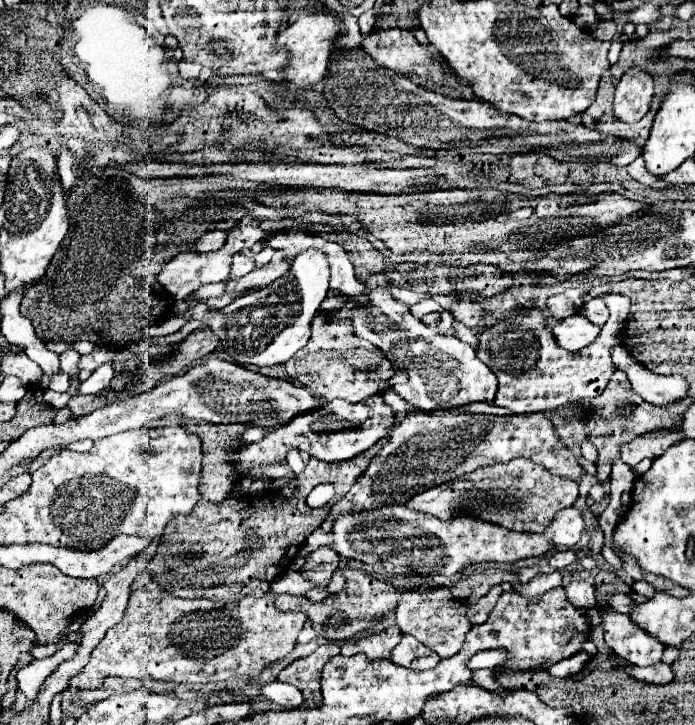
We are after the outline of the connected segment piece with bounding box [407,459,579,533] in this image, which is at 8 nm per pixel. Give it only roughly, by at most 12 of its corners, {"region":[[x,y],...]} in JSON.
{"region":[[529,459],[477,469],[407,505],[543,533],[573,479]]}

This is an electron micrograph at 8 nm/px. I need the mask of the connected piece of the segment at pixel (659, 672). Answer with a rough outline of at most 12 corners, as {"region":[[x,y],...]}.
{"region":[[667,663],[653,667],[625,665],[627,673],[645,683],[667,685],[675,671]]}

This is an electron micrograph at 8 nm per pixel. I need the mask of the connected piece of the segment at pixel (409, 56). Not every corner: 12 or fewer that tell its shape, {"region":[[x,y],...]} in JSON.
{"region":[[405,29],[373,31],[363,51],[395,73],[415,73],[457,93]]}

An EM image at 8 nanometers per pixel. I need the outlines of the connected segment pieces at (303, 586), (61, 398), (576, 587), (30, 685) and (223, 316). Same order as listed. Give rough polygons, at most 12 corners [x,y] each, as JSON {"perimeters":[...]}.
{"perimeters":[[[283,571],[273,579],[275,595],[303,595],[309,581],[299,571]],[[44,391],[43,399],[49,405],[61,409],[67,406],[69,393]],[[589,583],[565,587],[569,603],[575,609],[597,605],[595,589]],[[67,643],[53,657],[23,667],[21,691],[35,699],[43,681],[57,669],[75,645]],[[309,249],[289,273],[219,311],[205,303],[147,337],[209,321],[241,365],[289,361],[329,291],[327,257]]]}

